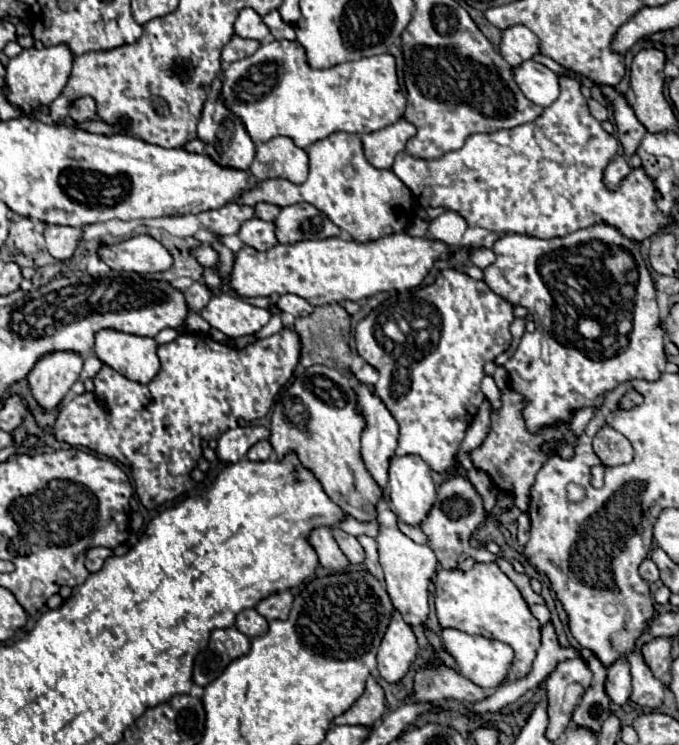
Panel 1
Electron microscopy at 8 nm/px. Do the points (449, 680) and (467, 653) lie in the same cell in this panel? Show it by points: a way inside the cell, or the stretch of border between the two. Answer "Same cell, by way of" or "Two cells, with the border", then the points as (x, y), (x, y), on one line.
Two cells, with the border (460, 672), (466, 679), (470, 679), (472, 683), (476, 683), (476, 685), (487, 690)

